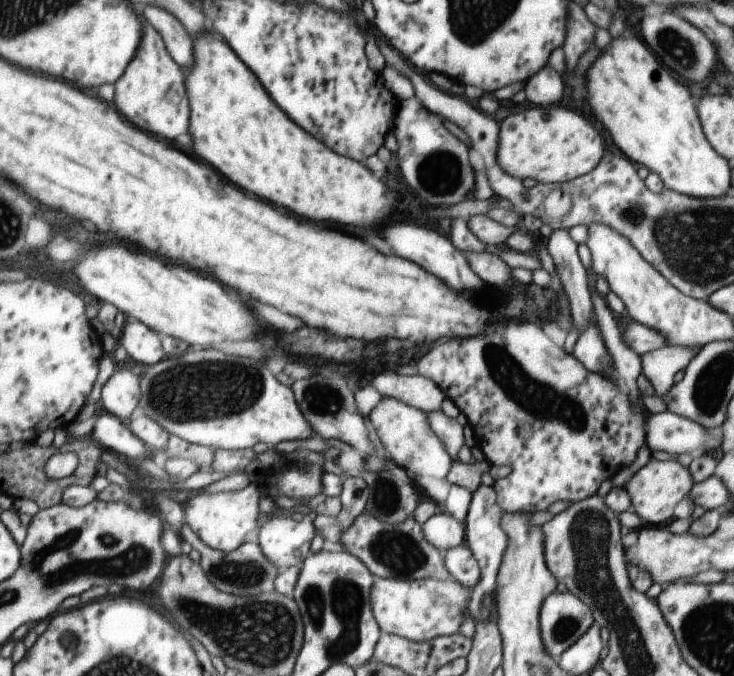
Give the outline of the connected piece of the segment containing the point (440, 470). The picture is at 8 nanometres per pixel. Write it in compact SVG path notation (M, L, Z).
M382 397L369 414L369 421L382 441L382 446L390 454L390 458L404 468L410 476L430 476L432 478L447 478L454 457L449 455L429 422L426 412L401 402L400 399Z

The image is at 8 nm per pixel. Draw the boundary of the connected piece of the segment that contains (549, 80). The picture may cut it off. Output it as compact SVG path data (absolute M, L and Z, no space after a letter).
M550 66L534 78L534 82L526 84L526 98L536 106L548 106L560 102L564 96L564 82L558 72L554 72Z

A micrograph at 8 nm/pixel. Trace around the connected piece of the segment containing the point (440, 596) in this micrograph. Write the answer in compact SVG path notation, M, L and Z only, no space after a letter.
M376 577L372 592L372 609L381 624L383 634L397 635L410 641L421 642L439 635L458 633L472 594L472 589L454 580L437 579L384 579Z

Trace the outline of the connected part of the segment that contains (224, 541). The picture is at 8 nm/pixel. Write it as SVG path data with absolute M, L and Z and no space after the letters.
M254 483L239 491L207 493L199 490L186 500L185 522L210 548L233 553L246 540L246 534L258 526L260 492Z

